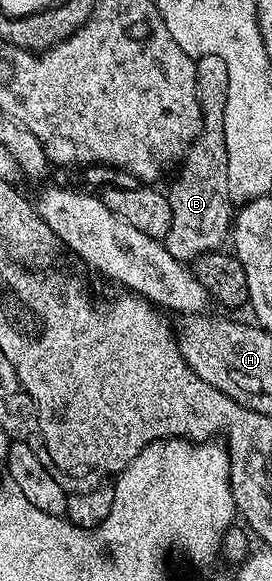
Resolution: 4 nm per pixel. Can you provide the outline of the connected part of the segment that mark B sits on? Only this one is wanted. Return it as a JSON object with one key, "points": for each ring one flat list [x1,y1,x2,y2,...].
{"points":[[202,55,196,60,197,100,201,103,202,125,196,141,179,164,177,180,167,187,171,205,171,229,164,237,171,257,196,261,200,255,220,251,231,235,231,200,228,195,228,157,224,144,223,113,229,100,227,65,218,55]]}

